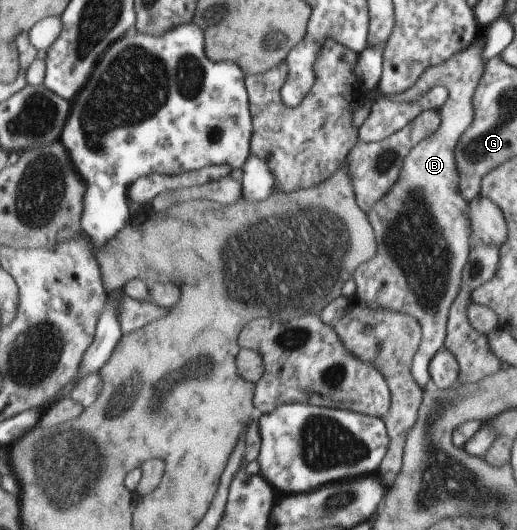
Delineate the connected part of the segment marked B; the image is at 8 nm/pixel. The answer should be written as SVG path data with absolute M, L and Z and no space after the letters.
M481 32L472 45L467 46L465 50L460 51L448 61L438 66L431 66L418 79L416 85L387 97L394 102L413 103L436 86L449 88L449 100L439 110L441 126L435 134L430 135L430 138L424 139L413 148L402 165L401 175L393 186L393 190L370 211L369 221L376 233L379 249L374 259L362 266L361 270L357 271L357 275L354 275L357 286L355 296L368 307L386 308L394 312L401 312L420 321L421 328L424 329L424 338L421 342L421 348L413 360L412 373L414 380L423 391L432 386L432 373L430 373L429 367L437 356L438 349L444 345L444 339L448 339L446 319L449 319L449 312L460 292L460 283L464 280L462 279L462 269L465 269L469 262L468 253L470 253L472 227L471 220L468 219L468 212L466 212L468 201L459 191L459 172L455 150L462 133L474 120L473 96L487 67L483 55L486 41L485 37L480 35L482 35Z

